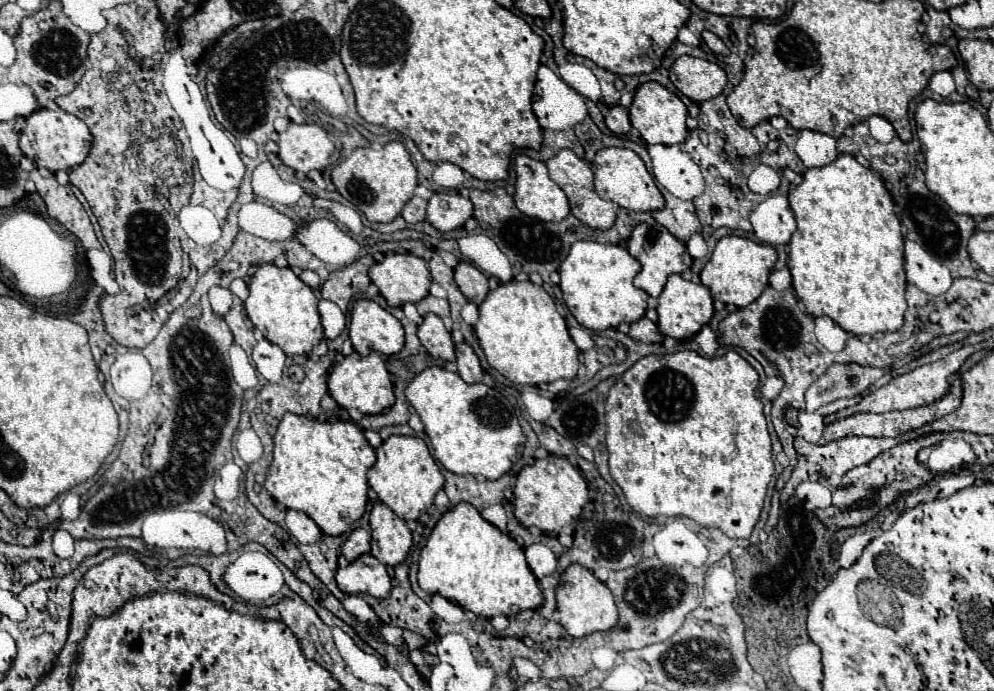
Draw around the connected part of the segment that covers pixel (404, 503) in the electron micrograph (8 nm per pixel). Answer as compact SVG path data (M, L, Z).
M390 436L376 450L376 464L368 472L368 484L378 498L396 512L402 520L418 520L434 504L436 492L444 486L444 476L438 470L426 442L416 436Z

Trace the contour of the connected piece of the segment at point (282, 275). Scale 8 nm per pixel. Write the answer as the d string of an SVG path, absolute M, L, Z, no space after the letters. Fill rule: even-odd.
M274 264L258 266L250 278L250 296L244 302L250 322L264 334L266 340L278 344L288 356L310 354L314 346L324 338L324 330L318 314L318 298L312 288L306 286L290 268L278 268Z

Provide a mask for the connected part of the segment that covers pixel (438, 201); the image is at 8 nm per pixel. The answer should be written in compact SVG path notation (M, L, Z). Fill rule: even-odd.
M440 190L428 200L428 216L426 220L438 232L450 232L462 228L464 222L472 216L472 204L468 198L462 198L454 190Z

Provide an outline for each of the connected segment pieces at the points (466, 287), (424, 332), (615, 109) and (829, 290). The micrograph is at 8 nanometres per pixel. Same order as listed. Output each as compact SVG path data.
M460 262L454 270L456 276L456 284L462 290L462 294L474 302L474 304L482 304L482 300L488 294L488 278L470 262Z
M436 314L424 316L424 322L418 326L418 338L432 358L440 358L440 360L446 360L446 362L456 360L452 336L444 328L442 320Z
M612 106L610 112L606 114L606 126L614 132L614 134L628 134L632 124L630 124L630 116L628 116L628 108L624 106Z
M840 154L832 164L808 168L802 182L788 192L788 202L798 224L788 244L788 270L792 274L792 290L806 306L806 312L814 318L828 316L854 336L900 330L906 312L904 238L894 216L894 202L880 176L854 156Z

